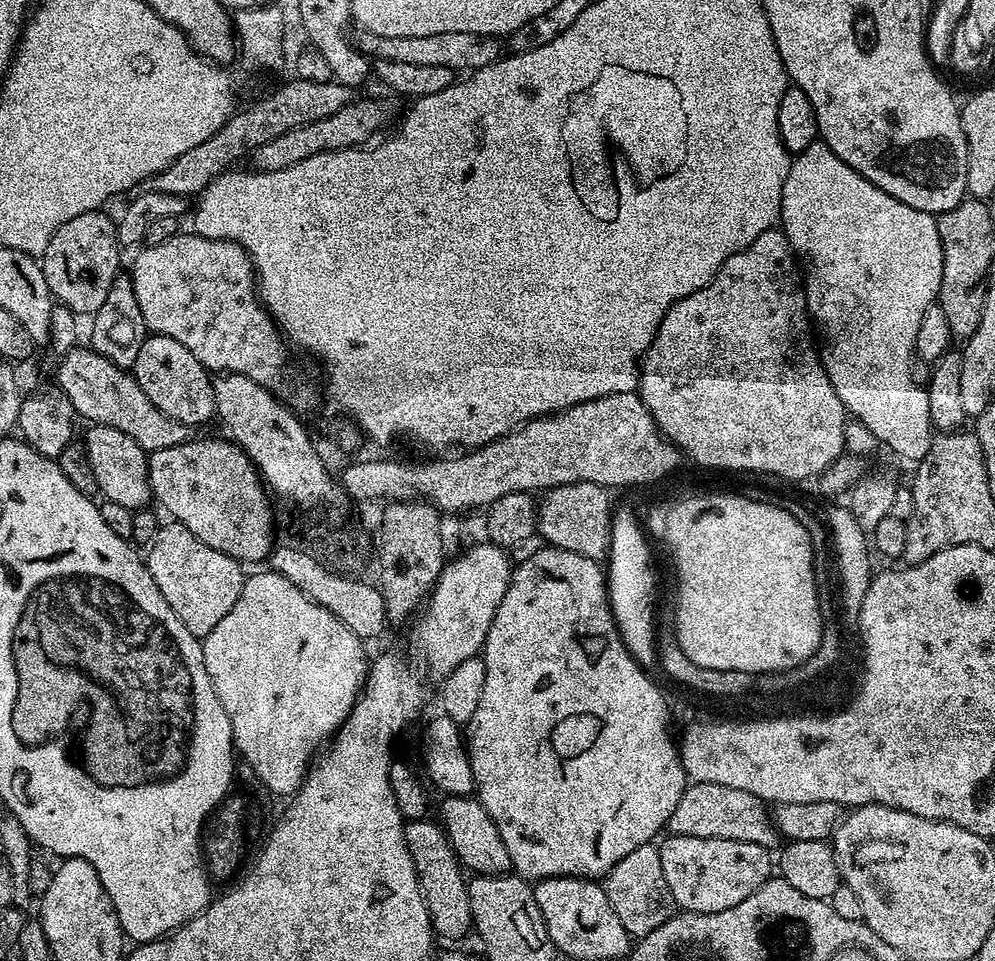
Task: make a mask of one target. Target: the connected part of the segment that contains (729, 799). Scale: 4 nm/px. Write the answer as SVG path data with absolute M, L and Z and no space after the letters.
M689 783L684 789L674 814L666 825L669 833L690 838L726 838L738 842L754 842L766 849L773 847L778 833L773 817L766 809L765 801L746 790L734 790L734 786Z

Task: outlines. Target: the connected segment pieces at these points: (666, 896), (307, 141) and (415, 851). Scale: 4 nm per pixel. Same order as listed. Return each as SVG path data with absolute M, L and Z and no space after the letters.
M655 843L643 844L638 846L638 850L626 854L626 858L622 858L622 862L618 862L603 877L602 883L606 898L610 898L610 906L614 906L614 914L618 914L618 922L626 926L629 936L633 938L642 938L658 930L658 926L674 914L670 886L666 886L660 850Z
M353 99L351 104L342 106L338 114L330 114L330 118L322 118L318 122L310 122L306 126L298 126L294 130L286 130L278 138L270 138L260 148L255 149L255 167L261 172L286 170L306 158L319 152L326 152L333 148L355 148L369 143L371 136L379 137L388 123L393 123L392 112L380 100Z
M425 818L405 823L403 837L406 838L406 850L410 850L414 860L414 870L418 874L433 933L441 941L460 940L467 932L473 931L466 872L460 859L456 857L448 836L437 823L435 825L430 821Z

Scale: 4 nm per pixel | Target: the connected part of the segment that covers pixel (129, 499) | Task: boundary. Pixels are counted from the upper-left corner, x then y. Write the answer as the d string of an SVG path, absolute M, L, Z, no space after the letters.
M92 424L89 429L82 438L82 445L87 452L90 467L94 470L99 495L104 500L118 502L118 506L126 506L133 510L147 509L154 500L148 477L149 453L144 452L142 446L138 446L138 442L130 438L130 434L114 430L114 426Z

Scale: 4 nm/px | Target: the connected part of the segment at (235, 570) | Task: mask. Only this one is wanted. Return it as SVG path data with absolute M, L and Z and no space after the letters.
M175 522L161 523L154 542L146 550L146 563L150 578L154 578L158 590L162 590L162 598L166 598L170 610L178 614L178 622L198 638L208 636L210 630L230 614L246 579L246 568L241 561L222 554L222 550L214 550L214 546L206 546L206 542L194 538L186 526Z

